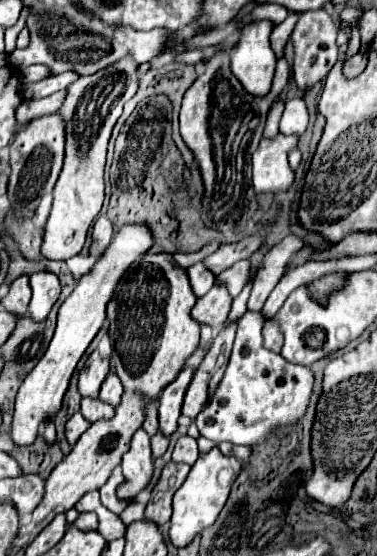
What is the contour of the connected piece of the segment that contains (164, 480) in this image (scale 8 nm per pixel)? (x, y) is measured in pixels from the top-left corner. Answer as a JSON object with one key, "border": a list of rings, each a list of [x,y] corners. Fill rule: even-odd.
{"border":[[[168,463],[162,469],[160,479],[158,479],[158,483],[152,489],[152,499],[146,505],[146,519],[154,521],[160,527],[164,527],[170,521],[170,515],[172,515],[172,495],[184,483],[182,477],[174,477],[176,475],[174,469],[182,469],[188,475],[190,465],[178,467],[176,463]]]}

